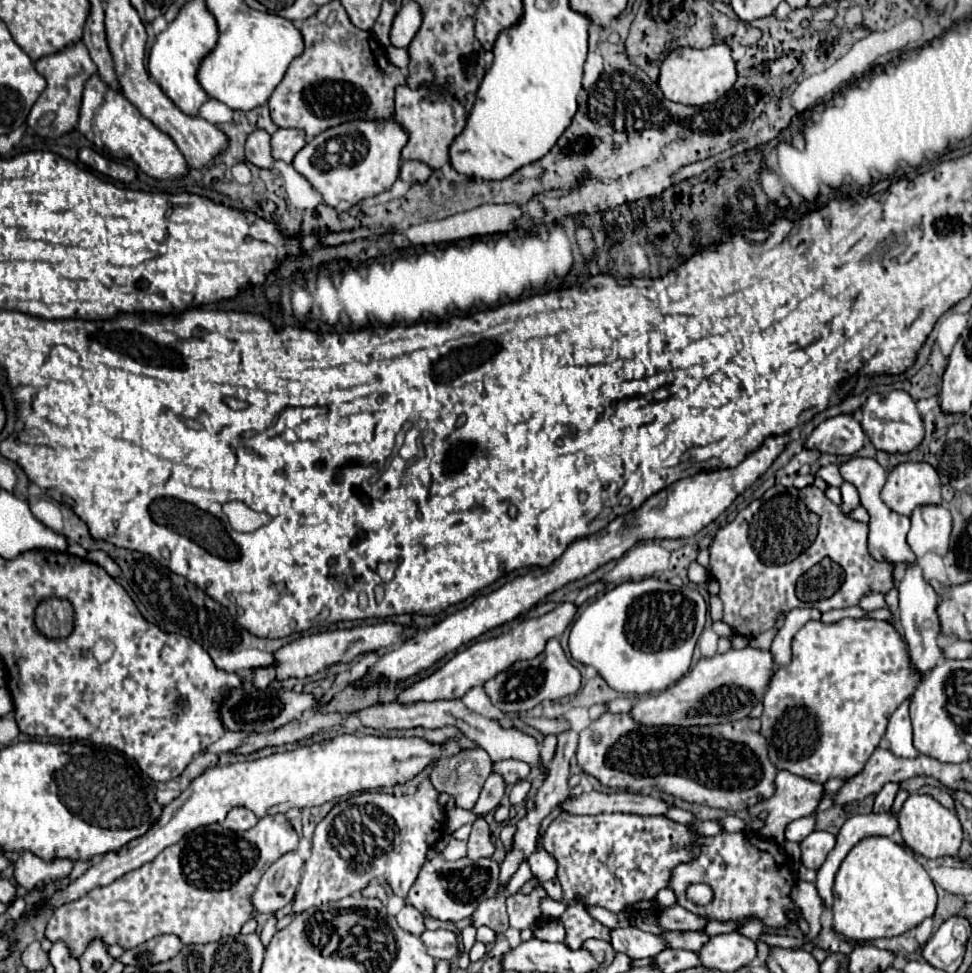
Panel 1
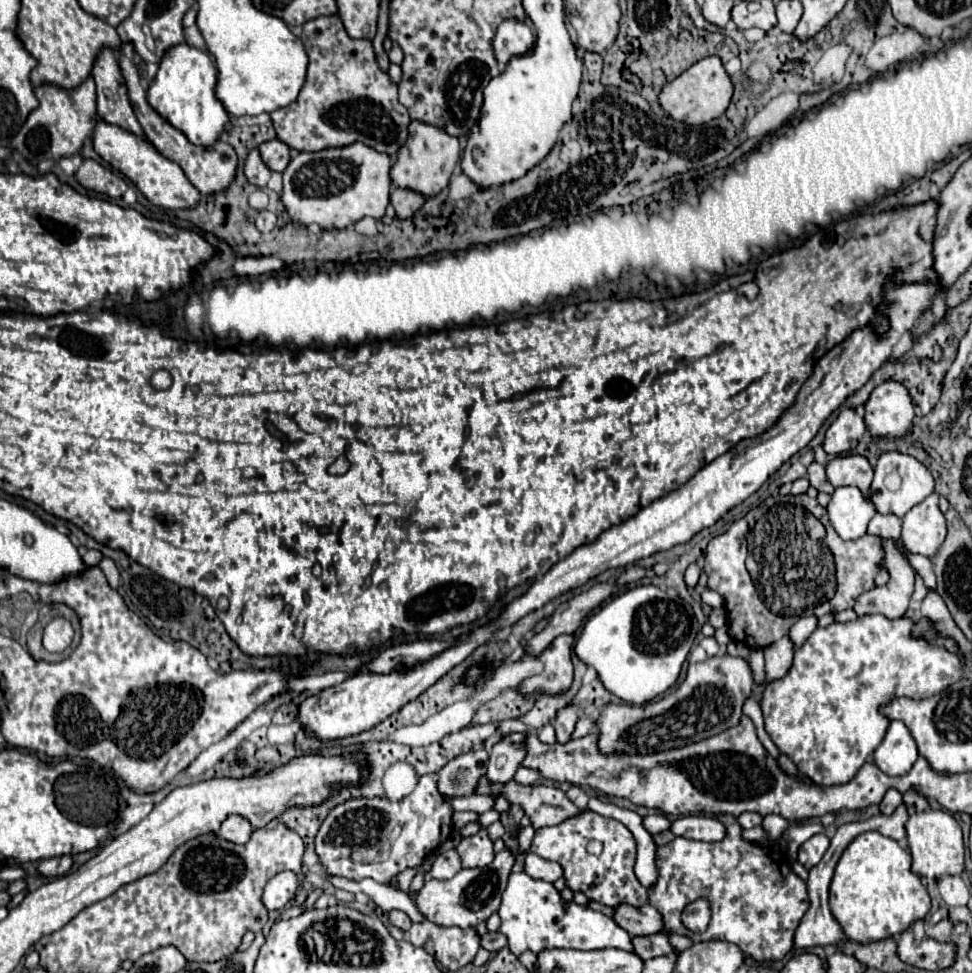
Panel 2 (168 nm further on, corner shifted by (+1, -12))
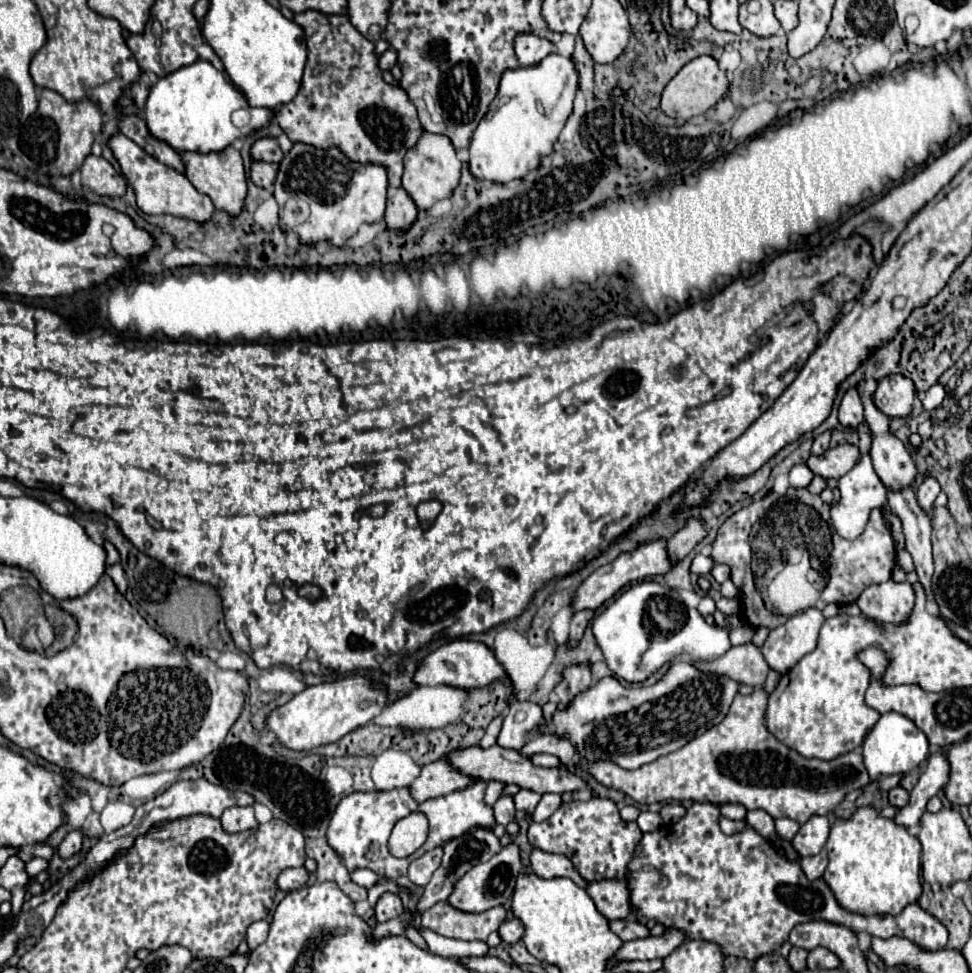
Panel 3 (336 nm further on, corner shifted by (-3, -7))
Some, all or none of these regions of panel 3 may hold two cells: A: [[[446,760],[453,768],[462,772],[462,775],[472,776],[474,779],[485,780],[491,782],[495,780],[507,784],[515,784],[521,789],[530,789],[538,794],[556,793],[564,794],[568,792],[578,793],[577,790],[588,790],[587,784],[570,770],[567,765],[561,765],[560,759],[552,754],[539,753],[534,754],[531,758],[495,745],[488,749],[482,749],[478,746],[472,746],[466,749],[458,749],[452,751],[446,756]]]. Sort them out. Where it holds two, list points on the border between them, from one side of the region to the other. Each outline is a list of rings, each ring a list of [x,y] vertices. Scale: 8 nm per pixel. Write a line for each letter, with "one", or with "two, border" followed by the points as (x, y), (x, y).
A: two, border (530, 758), (535, 765), (542, 767), (561, 765)

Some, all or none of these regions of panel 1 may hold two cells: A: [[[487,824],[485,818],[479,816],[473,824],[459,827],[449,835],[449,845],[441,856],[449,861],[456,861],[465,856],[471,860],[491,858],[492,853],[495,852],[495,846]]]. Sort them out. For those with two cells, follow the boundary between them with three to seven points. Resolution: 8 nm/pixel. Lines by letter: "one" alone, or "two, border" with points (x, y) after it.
A: two, border (472, 824), (465, 849), (466, 855)

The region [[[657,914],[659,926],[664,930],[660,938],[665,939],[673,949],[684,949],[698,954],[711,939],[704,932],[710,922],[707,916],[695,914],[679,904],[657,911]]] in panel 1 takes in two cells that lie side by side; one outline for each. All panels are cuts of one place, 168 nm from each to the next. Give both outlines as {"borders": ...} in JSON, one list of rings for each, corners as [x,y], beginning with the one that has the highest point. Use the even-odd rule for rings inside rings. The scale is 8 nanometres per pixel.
{"borders":[[[[674,905],[669,909],[657,911],[659,926],[664,931],[700,931],[704,932],[710,919],[707,916],[698,915],[681,907]]],[[[664,931],[660,938],[665,939],[669,947],[673,947],[673,949],[684,949],[687,952],[698,954],[703,945],[706,945],[710,941],[711,936],[700,931]]]]}

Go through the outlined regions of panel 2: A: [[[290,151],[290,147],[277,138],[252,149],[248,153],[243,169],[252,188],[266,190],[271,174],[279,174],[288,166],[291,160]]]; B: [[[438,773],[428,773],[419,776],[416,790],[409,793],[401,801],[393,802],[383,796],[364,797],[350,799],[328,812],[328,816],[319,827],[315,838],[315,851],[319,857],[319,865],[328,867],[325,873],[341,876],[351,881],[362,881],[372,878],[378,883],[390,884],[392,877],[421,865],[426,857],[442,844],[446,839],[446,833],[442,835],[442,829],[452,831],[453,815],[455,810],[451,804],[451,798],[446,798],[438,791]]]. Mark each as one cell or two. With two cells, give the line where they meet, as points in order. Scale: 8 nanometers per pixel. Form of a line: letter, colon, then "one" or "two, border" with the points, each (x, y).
A: two, border (257, 148), (261, 160), (273, 172)
B: one

